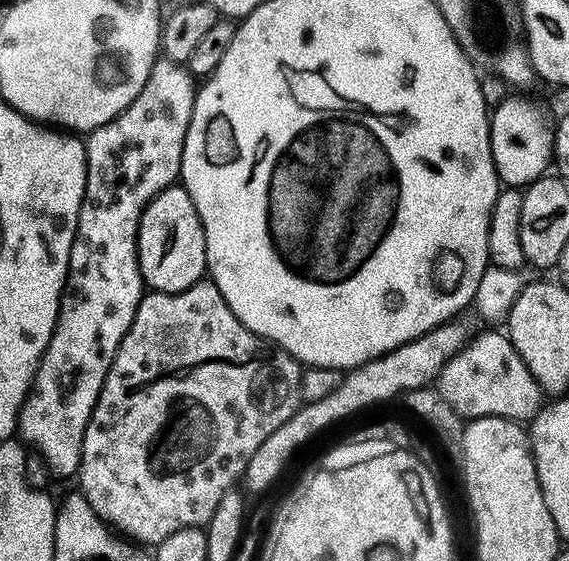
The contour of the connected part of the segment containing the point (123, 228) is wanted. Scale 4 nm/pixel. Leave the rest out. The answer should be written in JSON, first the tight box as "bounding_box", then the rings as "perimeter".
{"bounding_box":[18,58,197,477],"perimeter":[[[165,58],[157,59],[156,65],[150,70],[150,78],[146,78],[146,86],[142,86],[142,91],[138,94],[138,98],[134,98],[134,102],[130,102],[130,106],[125,112],[118,114],[110,122],[98,126],[93,132],[87,133],[86,139],[83,141],[84,157],[86,158],[86,186],[84,187],[84,197],[82,198],[82,206],[78,214],[76,237],[74,238],[72,249],[70,250],[68,277],[64,283],[64,292],[60,296],[60,309],[58,310],[58,318],[56,319],[56,325],[52,331],[52,337],[46,346],[44,357],[40,360],[36,376],[32,380],[32,388],[29,390],[23,406],[20,407],[20,423],[18,425],[19,439],[23,441],[35,455],[44,459],[49,473],[51,473],[53,477],[75,477],[77,473],[79,473],[80,463],[82,462],[82,438],[86,438],[86,426],[90,422],[90,414],[94,414],[94,406],[98,402],[98,394],[102,390],[106,374],[114,362],[118,346],[122,342],[124,335],[132,329],[134,314],[138,310],[140,299],[146,295],[144,278],[140,275],[140,263],[136,260],[138,226],[140,225],[142,214],[151,200],[162,190],[173,187],[173,185],[180,180],[182,150],[186,142],[186,134],[190,126],[190,118],[194,110],[197,91],[197,81],[185,65],[175,64],[173,60],[167,60]]]}

